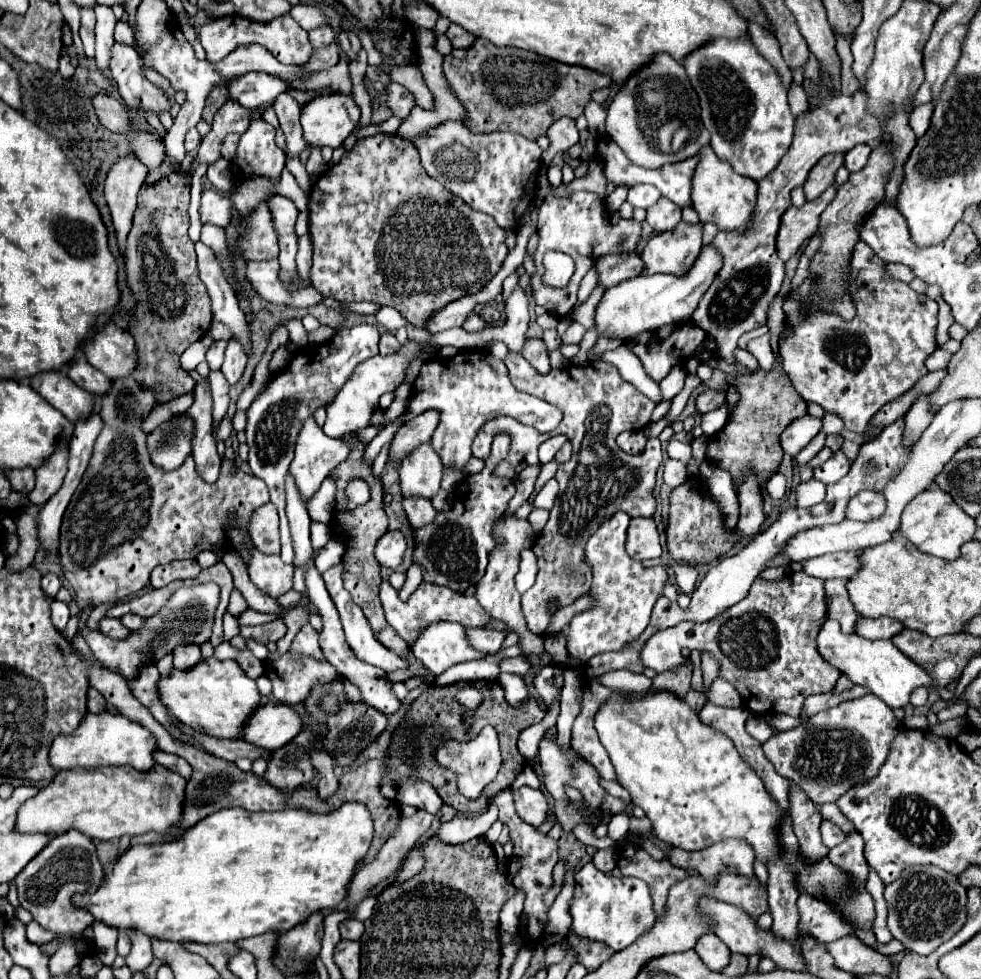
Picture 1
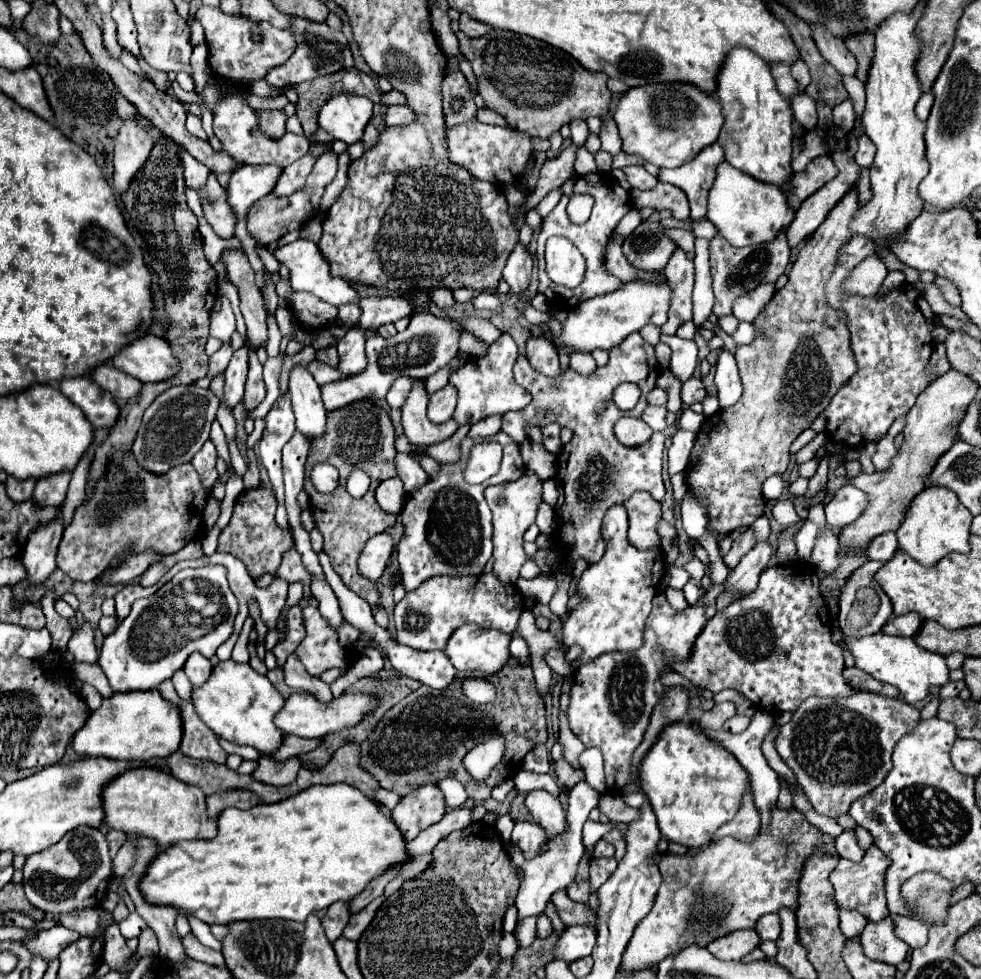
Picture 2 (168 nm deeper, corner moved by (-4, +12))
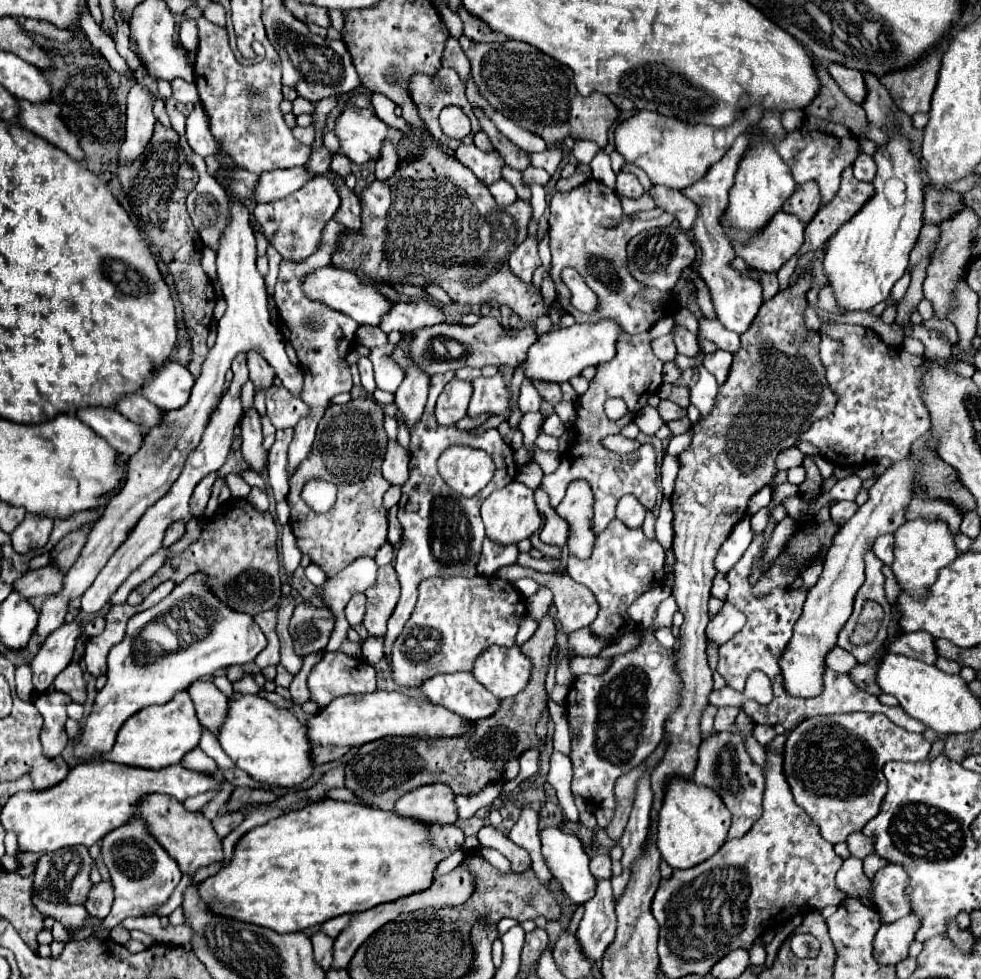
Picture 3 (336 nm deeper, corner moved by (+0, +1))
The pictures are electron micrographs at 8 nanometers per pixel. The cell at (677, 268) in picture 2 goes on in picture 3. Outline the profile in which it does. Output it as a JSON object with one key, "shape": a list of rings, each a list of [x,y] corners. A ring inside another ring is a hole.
{"shape":[[[675,325],[673,327],[673,339],[675,339],[675,345],[677,345],[677,353],[681,355],[687,355],[687,357],[693,357],[697,353],[697,337],[685,329],[683,325]]]}

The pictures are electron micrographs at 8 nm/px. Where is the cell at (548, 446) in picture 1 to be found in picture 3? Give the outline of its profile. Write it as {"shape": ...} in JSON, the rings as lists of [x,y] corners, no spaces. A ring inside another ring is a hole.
{"shape":[[[549,415],[549,417],[545,419],[541,431],[547,433],[547,435],[555,435],[555,437],[559,437],[559,435],[565,431],[565,425],[561,423],[561,419],[559,419],[557,415]]]}

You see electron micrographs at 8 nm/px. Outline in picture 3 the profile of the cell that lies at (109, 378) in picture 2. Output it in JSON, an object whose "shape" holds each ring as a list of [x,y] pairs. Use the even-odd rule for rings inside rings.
{"shape":[[[133,393],[133,395],[127,395],[125,399],[117,401],[115,409],[121,415],[125,415],[129,421],[141,425],[143,429],[157,425],[157,421],[161,419],[161,409],[155,407],[151,401],[147,401],[141,393]]]}

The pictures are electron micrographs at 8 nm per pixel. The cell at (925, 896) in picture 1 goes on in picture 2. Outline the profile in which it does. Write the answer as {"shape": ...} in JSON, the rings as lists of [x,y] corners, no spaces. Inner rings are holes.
{"shape":[[[933,872],[913,876],[913,880],[903,884],[903,896],[909,908],[913,908],[913,912],[925,912],[925,916],[929,916],[929,924],[945,920],[951,894],[951,884],[941,880],[941,876],[933,876]]]}

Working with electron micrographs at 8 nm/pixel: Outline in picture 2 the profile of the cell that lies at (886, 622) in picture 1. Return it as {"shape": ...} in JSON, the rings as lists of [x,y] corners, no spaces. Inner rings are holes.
{"shape":[[[907,612],[903,616],[893,616],[893,620],[889,620],[889,624],[885,624],[883,632],[891,634],[891,636],[913,638],[919,634],[921,624],[923,624],[923,618],[917,616],[917,612]]]}

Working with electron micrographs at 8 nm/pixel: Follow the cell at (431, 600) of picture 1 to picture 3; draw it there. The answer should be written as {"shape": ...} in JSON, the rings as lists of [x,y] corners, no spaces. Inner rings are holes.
{"shape":[[[475,575],[473,579],[425,579],[419,599],[391,651],[391,669],[397,685],[415,687],[437,673],[471,671],[475,657],[489,645],[513,647],[527,603],[517,589],[499,577]]]}

